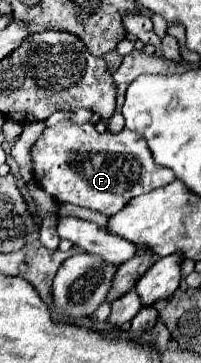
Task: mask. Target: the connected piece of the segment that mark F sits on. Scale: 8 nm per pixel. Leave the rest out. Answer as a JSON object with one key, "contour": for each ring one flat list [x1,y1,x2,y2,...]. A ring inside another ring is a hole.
{"contour":[[59,122,43,130,29,154,35,182,51,198,59,204,69,202,97,210,105,216,117,214,131,198,147,194,159,186,167,186,175,180,175,172,159,166,145,140,127,128,119,134,99,134,91,122]]}

